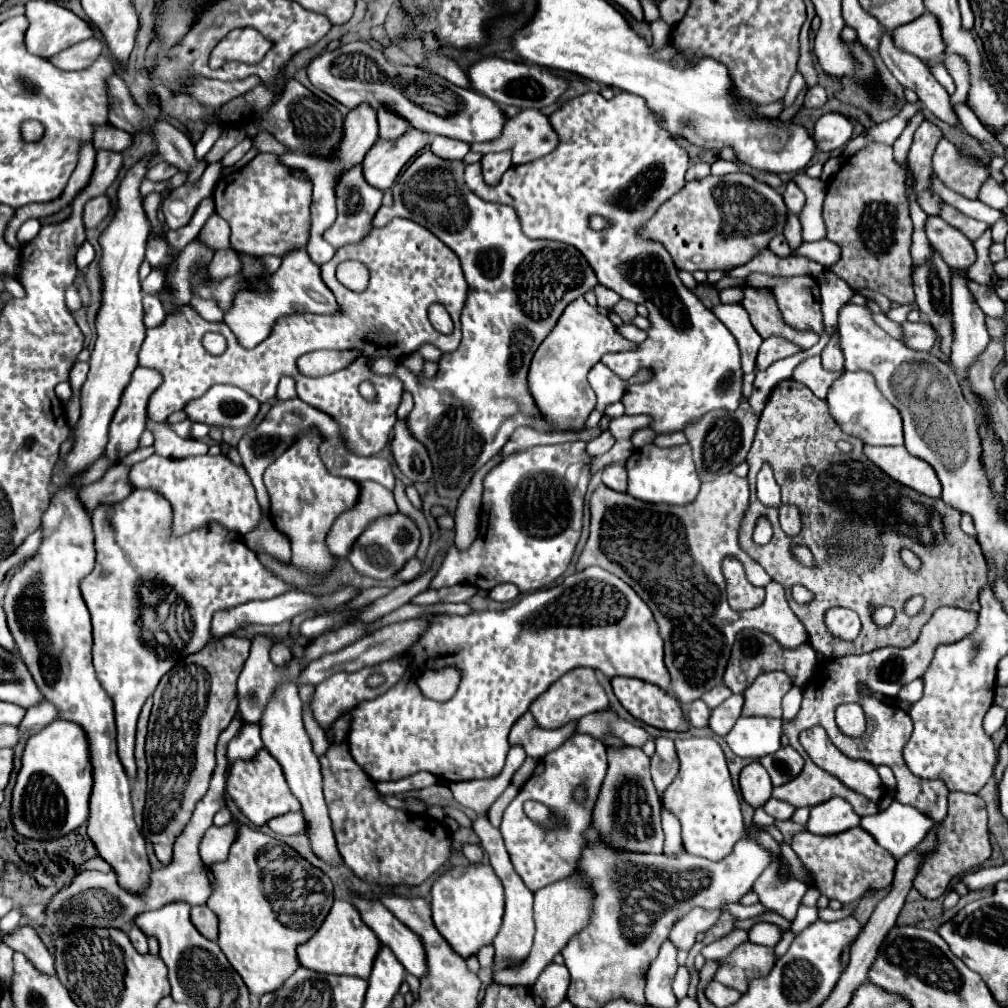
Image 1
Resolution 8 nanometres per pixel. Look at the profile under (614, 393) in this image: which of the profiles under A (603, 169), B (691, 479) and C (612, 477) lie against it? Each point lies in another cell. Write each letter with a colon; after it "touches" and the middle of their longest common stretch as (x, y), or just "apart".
A: touches (613, 371)
B: apart
C: apart

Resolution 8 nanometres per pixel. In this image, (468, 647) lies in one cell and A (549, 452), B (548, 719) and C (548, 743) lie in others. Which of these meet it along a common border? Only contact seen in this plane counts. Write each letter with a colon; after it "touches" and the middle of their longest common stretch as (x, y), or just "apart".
A: touches (541, 588)
B: touches (557, 680)
C: touches (512, 726)

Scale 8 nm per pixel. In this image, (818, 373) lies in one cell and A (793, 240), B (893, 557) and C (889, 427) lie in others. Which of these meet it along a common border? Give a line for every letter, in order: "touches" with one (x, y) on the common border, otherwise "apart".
A: apart
B: touches (809, 388)
C: touches (833, 382)

